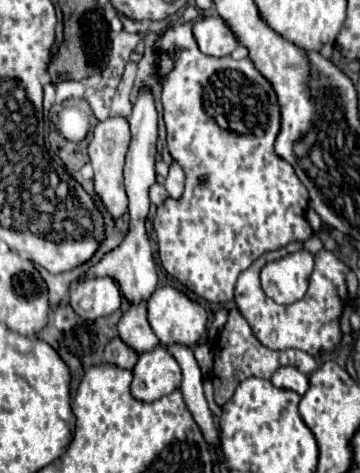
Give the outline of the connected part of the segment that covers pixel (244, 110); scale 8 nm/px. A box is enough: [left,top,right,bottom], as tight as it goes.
[152,23,314,305]

